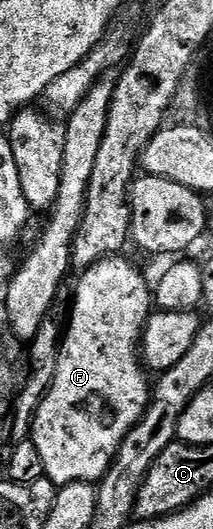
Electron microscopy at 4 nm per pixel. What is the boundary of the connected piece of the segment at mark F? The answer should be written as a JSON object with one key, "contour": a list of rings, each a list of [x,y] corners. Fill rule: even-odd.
{"contour":[[[123,255],[106,257],[100,261],[95,261],[89,268],[82,270],[78,274],[79,282],[75,285],[75,302],[72,303],[71,309],[69,305],[69,316],[65,321],[65,332],[59,347],[55,378],[51,385],[48,386],[46,395],[43,396],[35,411],[35,419],[31,422],[31,436],[29,440],[35,444],[37,451],[41,454],[44,474],[57,487],[68,485],[74,481],[89,481],[92,483],[102,481],[103,476],[107,473],[107,468],[114,461],[115,453],[118,451],[120,443],[125,439],[125,435],[129,435],[129,431],[142,419],[143,413],[147,409],[149,381],[147,385],[146,375],[148,376],[148,374],[141,364],[141,342],[143,339],[143,328],[147,326],[147,318],[153,312],[153,289],[149,281],[147,285],[146,279],[139,274],[138,267],[130,265],[125,258],[126,256]]]}

